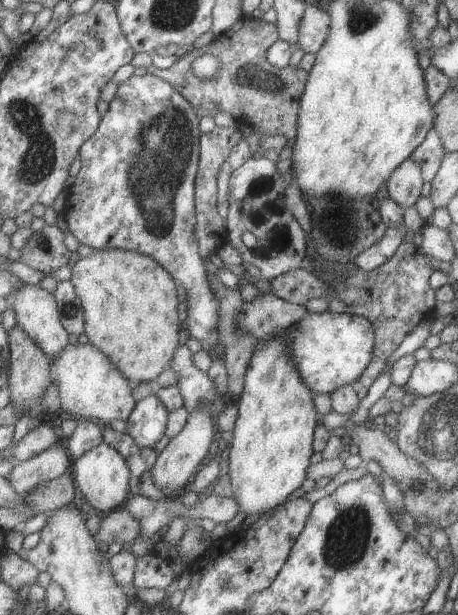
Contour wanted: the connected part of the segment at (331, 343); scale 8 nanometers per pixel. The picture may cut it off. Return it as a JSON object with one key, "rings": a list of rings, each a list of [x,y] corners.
{"rings":[[[322,312],[320,314],[307,313],[296,324],[289,327],[288,346],[295,362],[302,382],[309,386],[314,394],[331,393],[345,384],[355,385],[361,372],[369,365],[374,346],[374,327],[364,317],[353,314],[336,314]]]}

